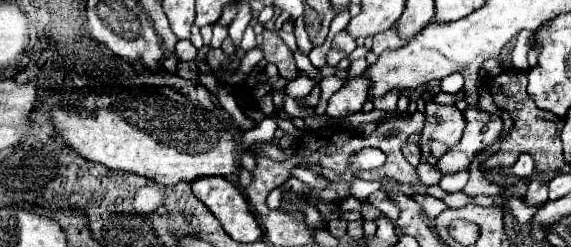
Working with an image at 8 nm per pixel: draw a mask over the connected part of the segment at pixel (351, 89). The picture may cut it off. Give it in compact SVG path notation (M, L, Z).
M367 75L349 77L345 81L345 85L331 95L329 105L327 105L327 115L333 119L343 119L351 113L361 111L363 103L367 101L369 83L371 83L371 79Z

